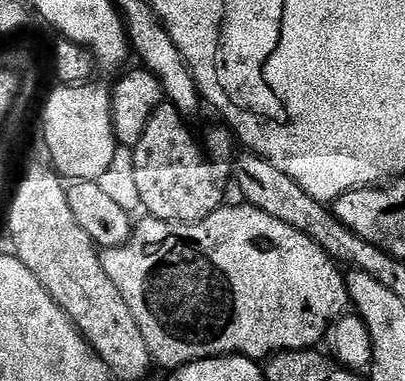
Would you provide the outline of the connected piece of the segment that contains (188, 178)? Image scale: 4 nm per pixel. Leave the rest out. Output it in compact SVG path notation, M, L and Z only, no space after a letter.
M163 103L148 121L148 127L144 127L144 135L140 135L140 143L133 145L135 163L135 177L137 190L142 200L141 208L149 216L158 221L169 221L171 225L197 225L208 215L212 215L217 209L223 208L222 196L226 193L226 184L232 181L232 162L235 160L234 145L236 141L225 128L214 129L206 137L206 153L198 149L190 129L186 125L178 108L169 103Z

